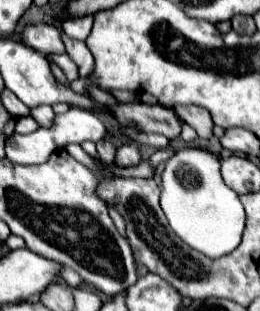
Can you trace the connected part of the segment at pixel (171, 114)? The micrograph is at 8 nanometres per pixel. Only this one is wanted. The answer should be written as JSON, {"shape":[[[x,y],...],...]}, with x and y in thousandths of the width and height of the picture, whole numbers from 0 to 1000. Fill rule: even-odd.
{"shape":[[[462,331],[423,344],[462,389],[508,389],[538,402],[554,428],[615,428],[646,447],[677,447],[700,415],[700,389],[685,383],[677,357],[623,338],[554,338],[554,331]]]}

